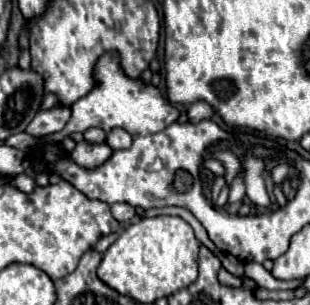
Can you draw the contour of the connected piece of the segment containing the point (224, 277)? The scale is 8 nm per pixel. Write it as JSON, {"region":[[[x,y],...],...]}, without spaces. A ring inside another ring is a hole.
{"region":[[[220,269],[218,279],[220,279],[220,283],[224,283],[226,287],[242,287],[242,285],[244,285],[244,277],[236,277],[236,275],[228,273],[226,269]]]}

